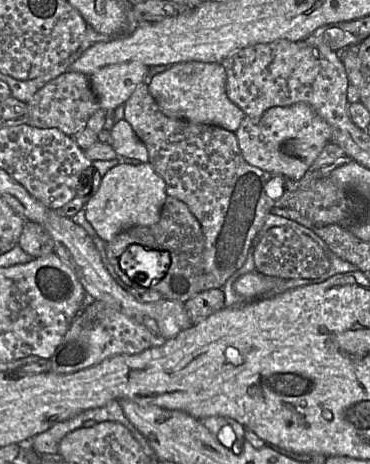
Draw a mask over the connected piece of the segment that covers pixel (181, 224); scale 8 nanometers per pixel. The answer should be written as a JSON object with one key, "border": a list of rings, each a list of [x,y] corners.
{"border":[[[167,196],[160,219],[156,224],[130,227],[106,244],[108,260],[122,281],[129,286],[146,288],[135,283],[123,271],[119,263],[122,253],[132,244],[169,252],[171,262],[166,275],[162,279],[152,282],[148,288],[161,293],[168,300],[182,303],[205,291],[205,237],[199,221],[184,202]]]}

